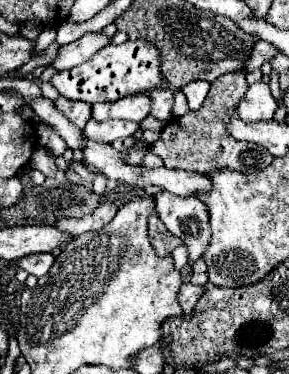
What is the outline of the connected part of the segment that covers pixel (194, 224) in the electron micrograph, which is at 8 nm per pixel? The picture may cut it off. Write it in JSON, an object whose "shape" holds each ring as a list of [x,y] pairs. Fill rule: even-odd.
{"shape":[[[161,192],[155,198],[157,214],[167,230],[181,238],[189,248],[189,264],[203,256],[211,240],[211,226],[209,226],[209,210],[207,206],[189,196],[187,200],[179,200],[169,192]]]}

